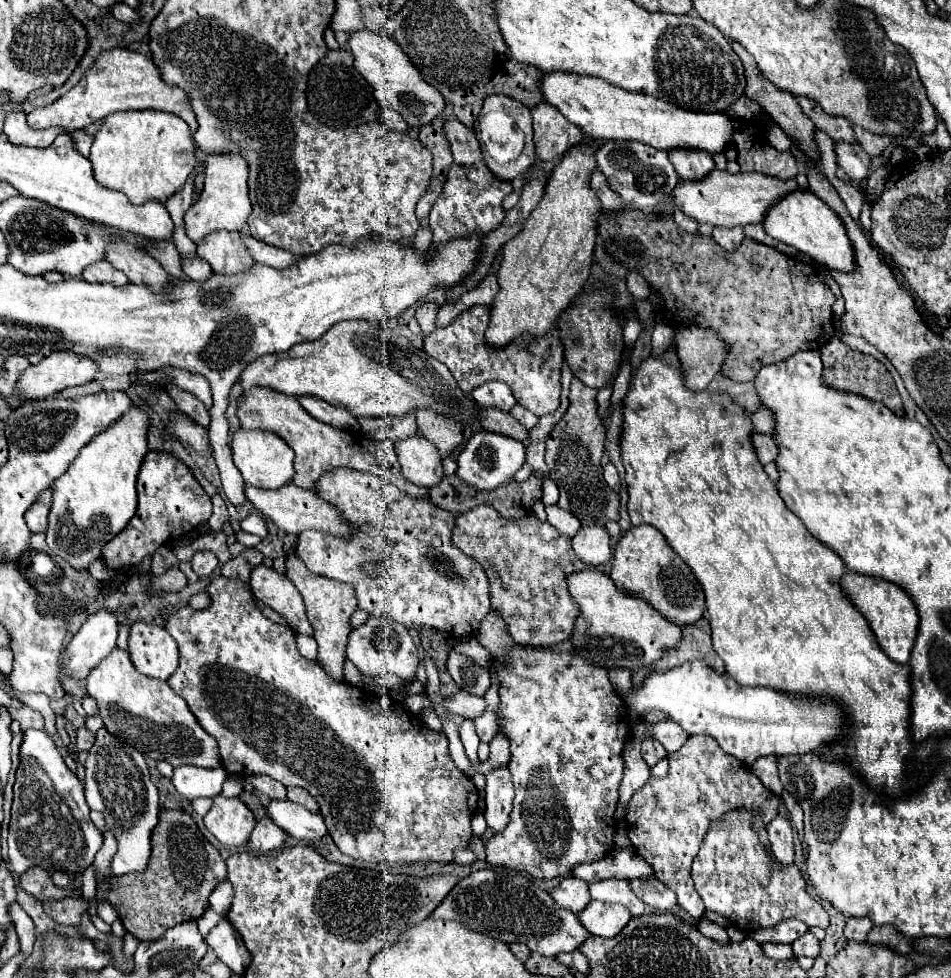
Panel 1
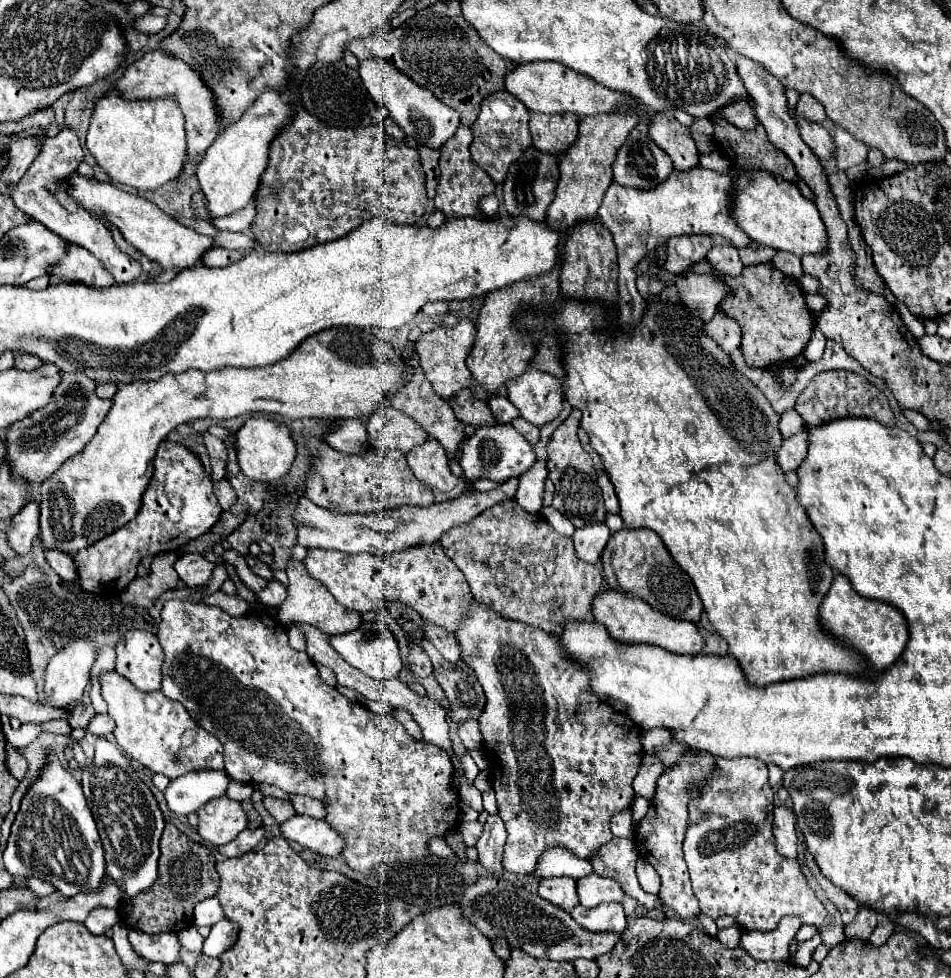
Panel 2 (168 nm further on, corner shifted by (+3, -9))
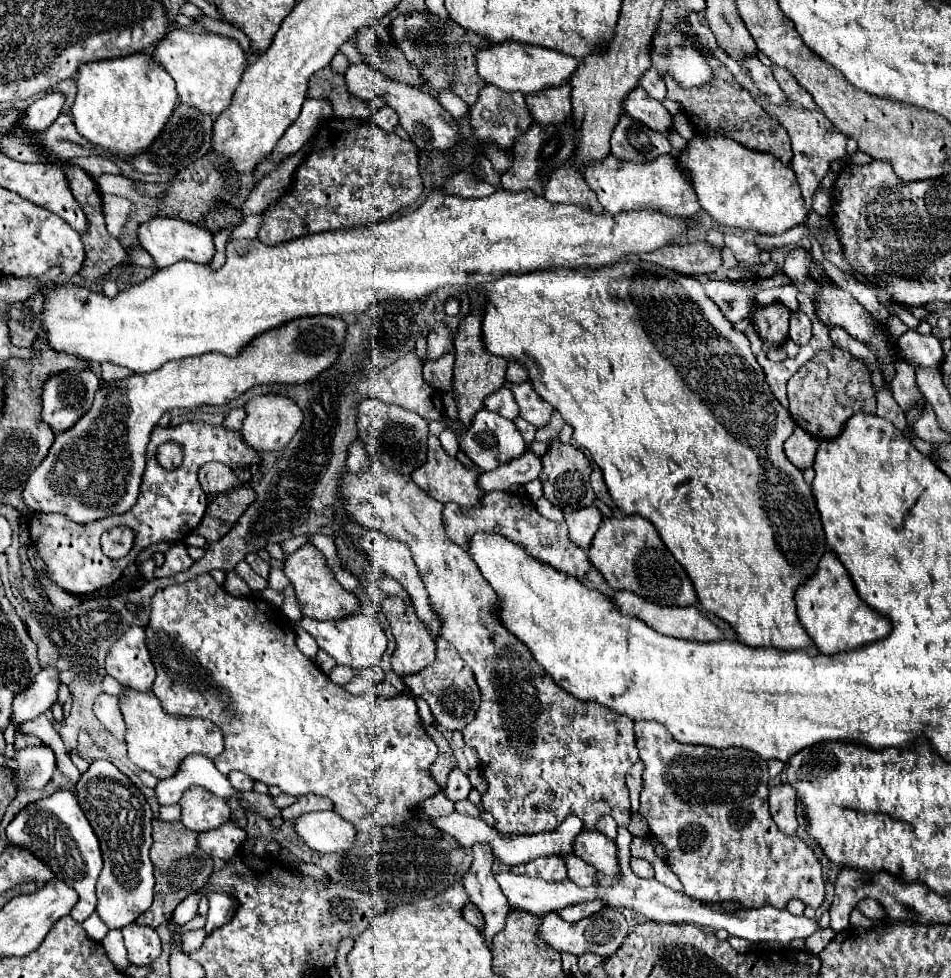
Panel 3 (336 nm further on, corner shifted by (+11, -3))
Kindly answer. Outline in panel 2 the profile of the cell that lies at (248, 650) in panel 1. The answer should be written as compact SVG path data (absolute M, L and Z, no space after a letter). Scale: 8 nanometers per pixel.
M168 600L162 608L162 622L160 622L160 634L158 642L164 650L164 664L162 664L162 694L180 702L192 720L206 728L210 734L214 734L224 744L224 762L226 762L226 774L232 780L246 782L246 784L274 784L282 788L288 794L306 794L312 798L318 798L326 804L326 820L336 828L336 832L342 832L346 840L346 848L342 852L342 858L352 864L358 872L370 872L376 864L382 862L408 862L414 858L422 858L428 848L426 842L432 836L444 838L448 830L454 828L454 822L458 822L460 810L458 810L458 792L452 788L452 762L448 754L430 744L430 742L414 742L404 726L394 716L378 716L372 710L368 710L362 704L350 702L346 696L342 696L334 686L328 686L320 680L316 664L308 658L306 652L298 652L288 644L286 628L272 618L264 610L252 610L240 618L232 618L218 606L204 604L202 600Z

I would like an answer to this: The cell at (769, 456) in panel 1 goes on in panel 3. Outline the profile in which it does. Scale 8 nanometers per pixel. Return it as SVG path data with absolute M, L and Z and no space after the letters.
M794 426L792 436L790 436L790 438L786 440L786 444L784 444L784 450L786 450L788 460L790 460L796 468L800 468L800 470L812 466L816 448L818 448L818 440L812 438L812 434L800 430L798 426Z

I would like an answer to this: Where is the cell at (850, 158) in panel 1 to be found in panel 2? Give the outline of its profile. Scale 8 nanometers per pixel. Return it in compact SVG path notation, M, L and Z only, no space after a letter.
M790 110L790 116L796 120L796 126L800 130L800 136L802 140L810 146L810 150L822 160L822 162L828 162L828 152L832 152L832 140L830 140L830 134L824 126L820 124L814 124L810 122L808 118L804 116L798 116L796 110Z

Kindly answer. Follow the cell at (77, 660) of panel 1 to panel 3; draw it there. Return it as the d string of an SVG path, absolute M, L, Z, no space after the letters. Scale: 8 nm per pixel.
M52 664L44 666L40 674L36 674L32 686L22 690L14 702L12 702L12 720L16 724L22 724L26 720L34 720L36 716L44 714L48 708L52 708L58 700L60 690L60 670Z

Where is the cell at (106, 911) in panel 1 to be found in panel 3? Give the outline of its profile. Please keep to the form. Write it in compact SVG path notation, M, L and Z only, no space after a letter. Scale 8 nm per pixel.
M58 790L52 796L32 802L18 812L18 816L6 828L6 844L16 848L26 848L38 860L42 860L56 878L72 886L80 900L70 912L78 922L84 922L96 910L96 880L102 870L102 854L96 834L88 824L84 812L80 810L72 790Z

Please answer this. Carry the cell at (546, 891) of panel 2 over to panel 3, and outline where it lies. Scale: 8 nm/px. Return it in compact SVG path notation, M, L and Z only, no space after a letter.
M538 858L532 860L528 864L520 864L510 868L514 874L522 874L522 876L540 876L546 882L564 882L568 878L566 874L566 862L562 858Z

